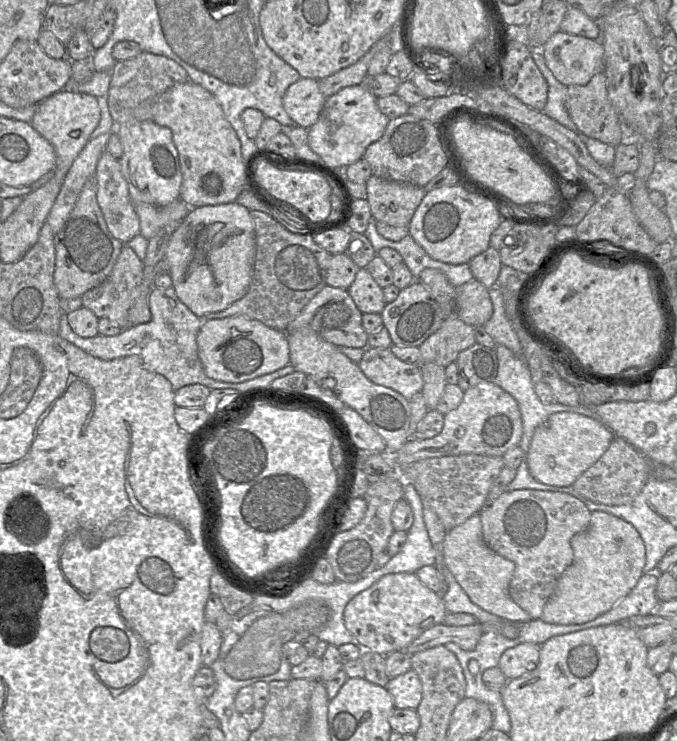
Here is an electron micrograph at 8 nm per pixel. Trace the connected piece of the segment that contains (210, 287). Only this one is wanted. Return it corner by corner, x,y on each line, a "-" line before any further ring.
230,202
191,208
171,234
164,259
177,297
197,317
227,309
248,291
256,254
250,210

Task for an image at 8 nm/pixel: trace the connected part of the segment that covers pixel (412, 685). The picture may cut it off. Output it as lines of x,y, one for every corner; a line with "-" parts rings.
413,669
391,678
386,688
395,708
416,710
422,700
422,683

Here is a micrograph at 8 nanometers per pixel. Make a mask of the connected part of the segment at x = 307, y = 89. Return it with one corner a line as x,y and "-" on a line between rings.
300,78
291,84
283,96
283,107
297,126
310,128
319,118
326,97
316,79

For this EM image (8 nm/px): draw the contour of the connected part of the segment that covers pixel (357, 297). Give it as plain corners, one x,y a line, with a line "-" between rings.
365,268
358,270
347,291
362,314
380,314
386,305
383,289

